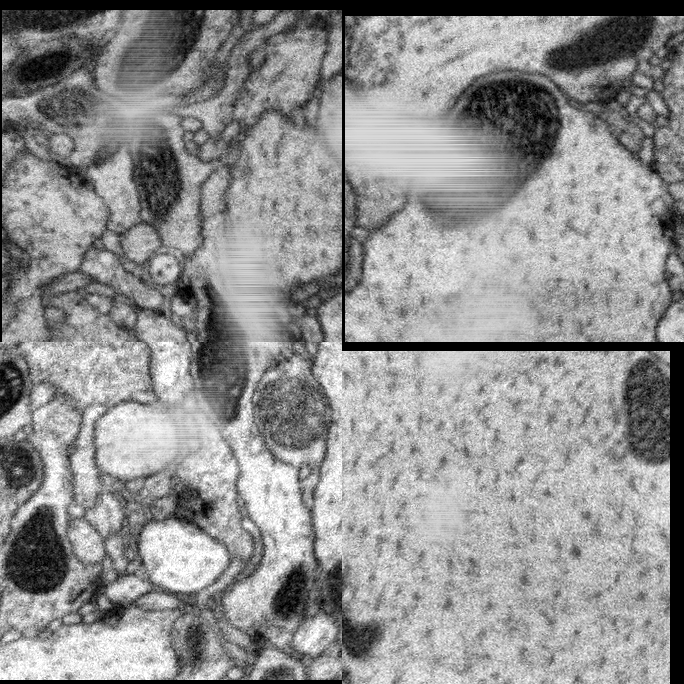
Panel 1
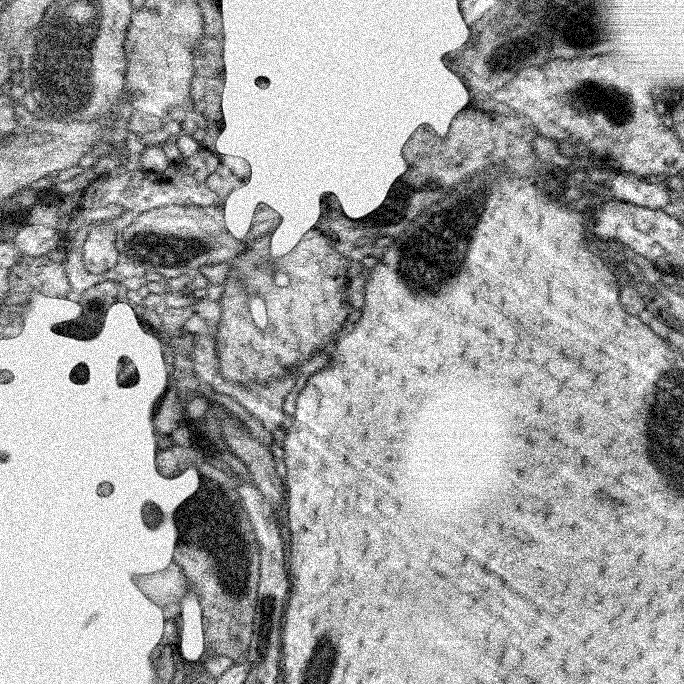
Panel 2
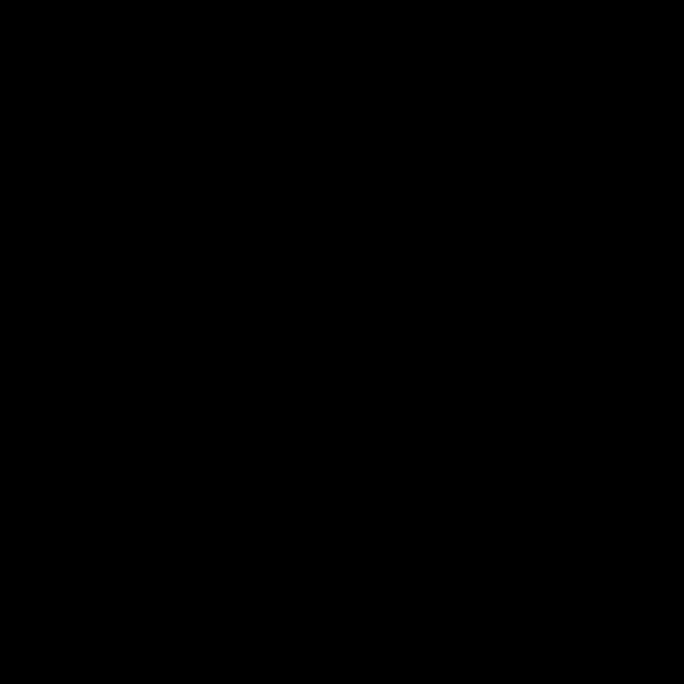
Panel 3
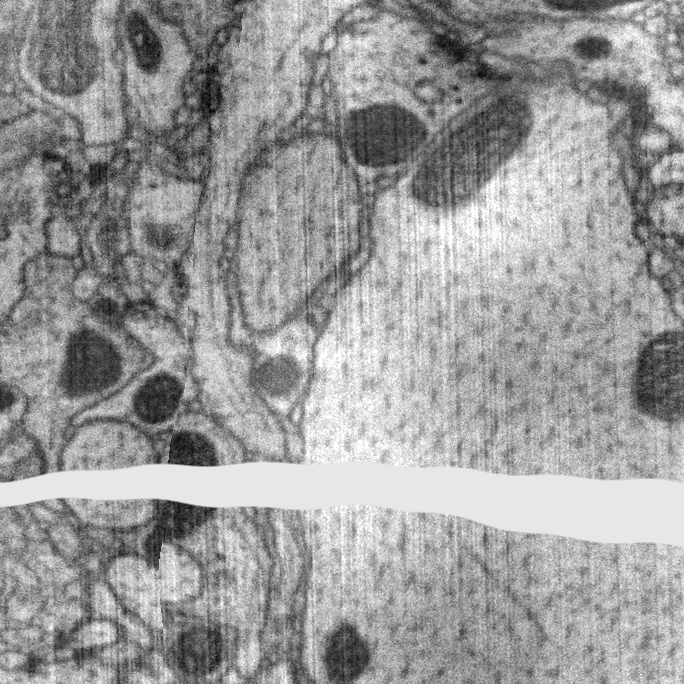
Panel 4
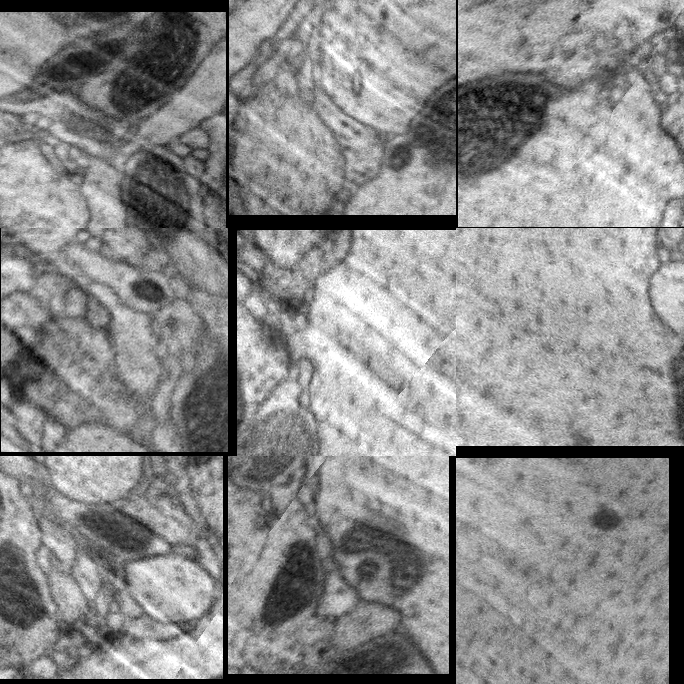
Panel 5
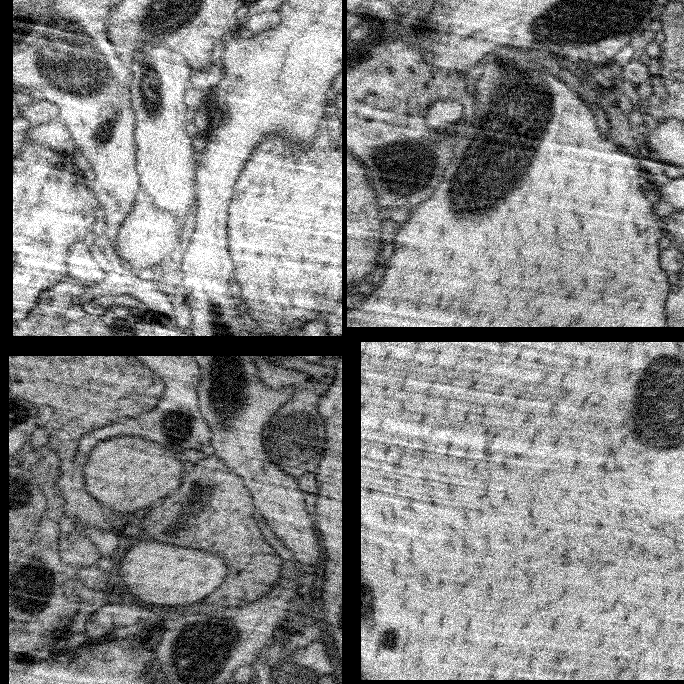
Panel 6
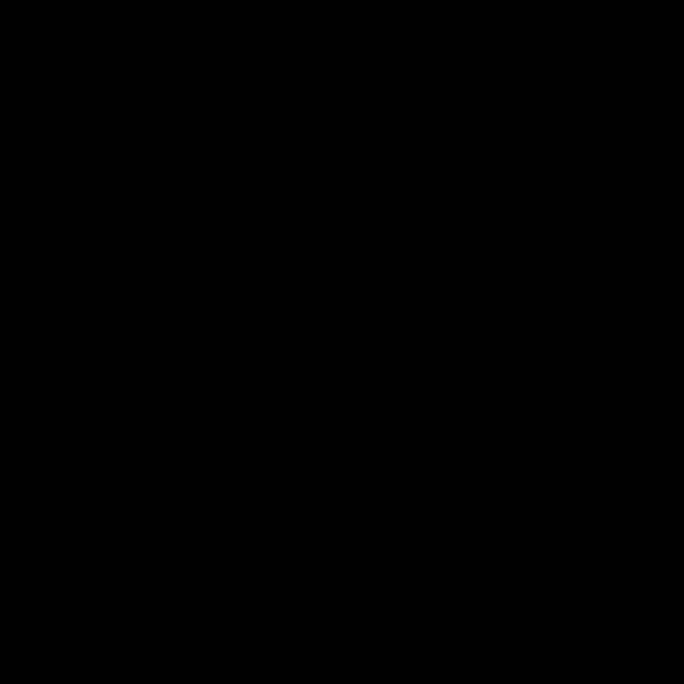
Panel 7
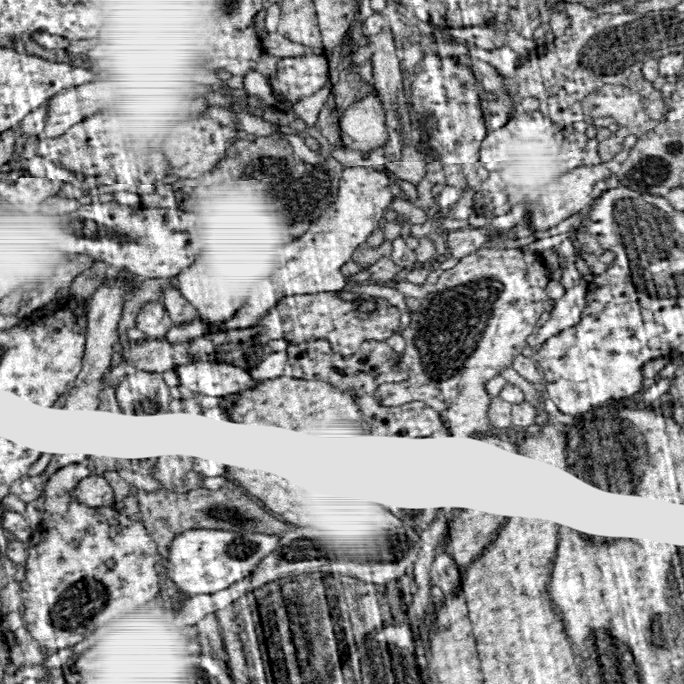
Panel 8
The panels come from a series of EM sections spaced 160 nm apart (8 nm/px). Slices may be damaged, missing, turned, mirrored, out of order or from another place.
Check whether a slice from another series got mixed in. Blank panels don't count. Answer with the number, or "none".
8

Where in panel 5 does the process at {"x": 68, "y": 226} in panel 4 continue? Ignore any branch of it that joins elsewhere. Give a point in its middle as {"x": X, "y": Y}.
{"x": 148, "y": 291}

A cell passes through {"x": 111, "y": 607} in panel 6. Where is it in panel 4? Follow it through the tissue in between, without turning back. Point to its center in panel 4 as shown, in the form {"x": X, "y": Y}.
{"x": 98, "y": 632}

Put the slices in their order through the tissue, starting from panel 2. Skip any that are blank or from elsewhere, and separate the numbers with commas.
2, 4, 6, 1, 5

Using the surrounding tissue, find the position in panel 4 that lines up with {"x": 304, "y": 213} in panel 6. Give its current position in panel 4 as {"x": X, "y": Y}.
{"x": 298, "y": 170}

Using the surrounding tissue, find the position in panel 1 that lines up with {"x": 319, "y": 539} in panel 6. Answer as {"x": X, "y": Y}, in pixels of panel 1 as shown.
{"x": 309, "y": 521}

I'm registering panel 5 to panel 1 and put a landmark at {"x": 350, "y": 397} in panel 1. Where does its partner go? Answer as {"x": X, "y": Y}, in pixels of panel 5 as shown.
{"x": 345, "y": 405}

